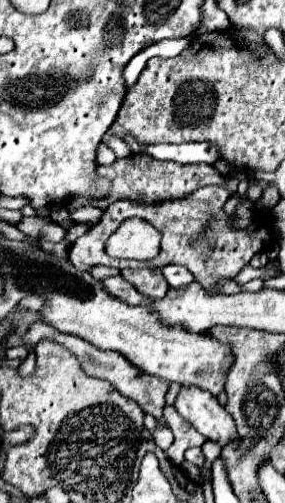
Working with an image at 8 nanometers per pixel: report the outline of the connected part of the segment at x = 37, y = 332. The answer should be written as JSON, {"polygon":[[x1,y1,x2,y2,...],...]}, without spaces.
{"polygon":[[37,321,31,323,29,329,27,329,27,333,23,335,23,343,25,343,25,347,29,347,29,349,35,347,35,345,37,345,39,341,43,341,43,339,55,341,55,343,59,343,61,347,65,347,67,351,71,351,71,353,77,357,81,369,83,369,87,375,93,375,93,377,99,377,99,379,107,379,107,381,111,381,113,387,117,387,125,397,137,401,137,403,143,407,145,413,151,413,151,415,157,419,157,425,159,425,157,431,153,433,155,443,164,451,169,448,174,437,173,433,171,433,171,429,169,429,169,425,167,425,165,419,163,419,163,409,165,409,165,405,167,405,167,403,165,403,165,395,167,395,169,387,168,381,143,373,139,367,135,367,133,363,129,363,125,355,121,355,121,353,117,353,117,351,103,351,103,349,91,345,89,341,85,341,85,339,81,339,81,337,59,333,55,327,49,327,49,325,43,323,43,321,39,321,39,323,37,323]]}

